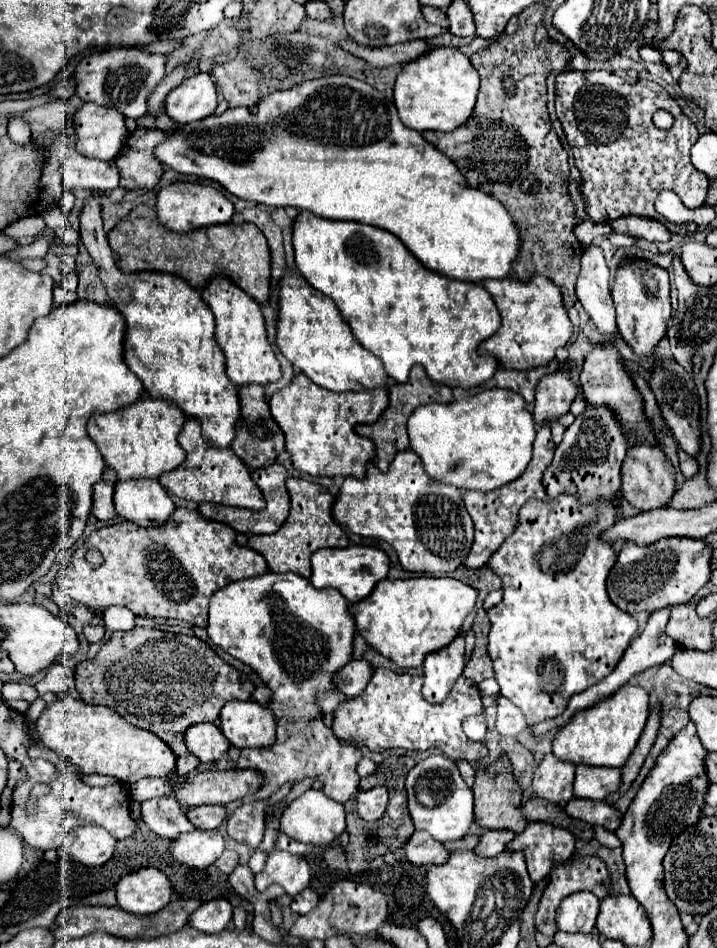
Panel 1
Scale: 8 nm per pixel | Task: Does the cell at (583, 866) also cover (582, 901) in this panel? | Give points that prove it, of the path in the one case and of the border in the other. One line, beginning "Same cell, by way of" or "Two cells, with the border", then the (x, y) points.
Two cells, with the border (558, 931), (556, 913), (561, 902), (567, 896), (577, 892), (592, 892), (600, 900)

